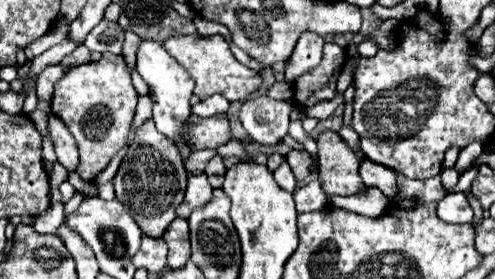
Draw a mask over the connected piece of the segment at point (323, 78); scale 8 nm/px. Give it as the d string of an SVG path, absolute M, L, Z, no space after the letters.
M335 42L325 44L323 60L317 68L305 72L293 82L293 100L299 108L311 108L319 102L333 100L337 94L337 78L345 66L347 50Z

